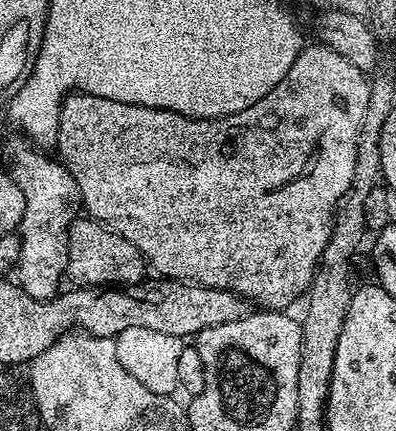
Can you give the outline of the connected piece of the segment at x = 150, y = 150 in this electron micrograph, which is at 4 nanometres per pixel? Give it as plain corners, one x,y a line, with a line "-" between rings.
304,48
293,67
289,67
285,79
281,79
281,83
277,83
273,91
269,91
257,103
230,113
227,117
186,117
172,109
150,109
144,105
130,105
104,97
80,96
79,105
71,109
71,123
64,122
61,127
61,157
64,162
69,163
82,204
87,204
87,209
91,212
88,214
138,247
150,268
152,265
159,272
156,274
164,278
228,289
240,293
248,301
267,311
283,311
291,307
287,305
293,304
298,297
300,300
310,287
322,252
329,243
335,204
353,178
357,158
357,133
361,129
365,109
369,106
371,89
364,70
353,67
332,49
318,48

